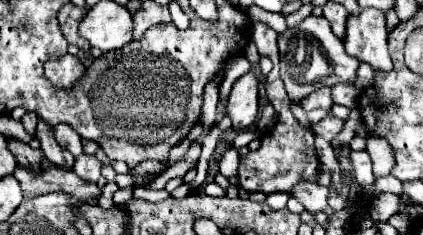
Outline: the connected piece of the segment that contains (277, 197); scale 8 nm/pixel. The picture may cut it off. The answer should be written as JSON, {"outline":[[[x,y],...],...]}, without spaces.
{"outline":[[[275,192],[267,195],[266,202],[273,210],[280,210],[286,207],[290,194],[286,192]]]}

